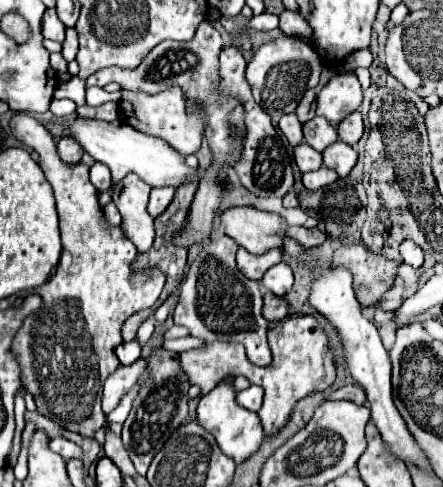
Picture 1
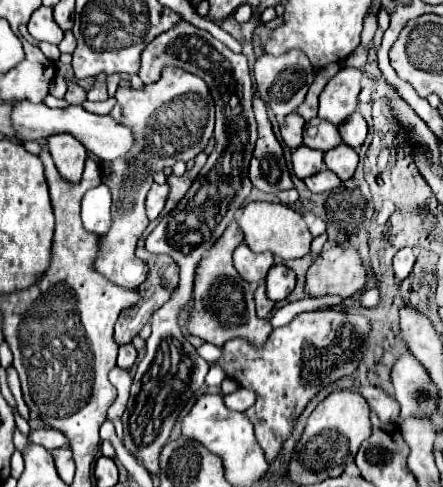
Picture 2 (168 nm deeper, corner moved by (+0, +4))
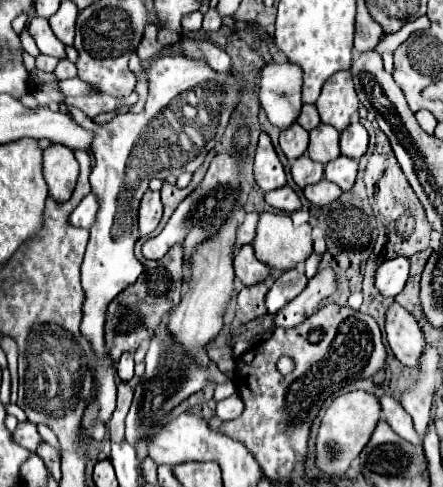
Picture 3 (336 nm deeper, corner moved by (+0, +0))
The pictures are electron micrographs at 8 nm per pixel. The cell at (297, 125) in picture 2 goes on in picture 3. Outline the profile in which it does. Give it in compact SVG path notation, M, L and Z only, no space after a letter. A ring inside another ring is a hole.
M295 122L293 126L289 126L289 130L281 130L279 146L283 154L289 158L289 162L303 156L307 150L307 144L309 144L309 132L301 124Z

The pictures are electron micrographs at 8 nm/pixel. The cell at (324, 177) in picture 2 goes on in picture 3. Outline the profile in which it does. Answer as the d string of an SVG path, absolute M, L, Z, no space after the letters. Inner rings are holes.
M325 178L313 186L307 186L303 192L305 192L305 198L315 206L325 206L329 202L335 202L343 194L343 190L339 186L335 186L333 182L329 182Z

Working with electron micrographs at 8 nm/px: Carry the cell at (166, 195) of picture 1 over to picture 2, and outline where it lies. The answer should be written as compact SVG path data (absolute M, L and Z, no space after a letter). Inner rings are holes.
M153 184L151 186L151 190L147 194L147 216L149 216L149 220L155 220L161 214L161 210L165 206L165 200L167 200L167 194L169 194L167 184L163 184L163 186Z

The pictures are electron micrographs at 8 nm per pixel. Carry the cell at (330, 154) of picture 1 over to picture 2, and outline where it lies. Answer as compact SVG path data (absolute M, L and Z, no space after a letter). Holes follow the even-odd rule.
M339 144L337 148L325 152L325 166L341 180L349 180L357 168L357 152L351 146Z

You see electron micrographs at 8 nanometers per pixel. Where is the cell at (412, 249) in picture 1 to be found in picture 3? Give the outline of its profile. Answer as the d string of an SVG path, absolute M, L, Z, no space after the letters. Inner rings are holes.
M397 256L393 260L383 262L375 274L375 286L385 296L397 296L409 276L409 260L405 256Z

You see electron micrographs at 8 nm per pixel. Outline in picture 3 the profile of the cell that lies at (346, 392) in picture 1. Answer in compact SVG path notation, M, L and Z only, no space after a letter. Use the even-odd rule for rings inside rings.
M383 396L379 398L381 402L381 412L383 412L383 418L385 422L405 440L409 440L411 444L421 444L419 442L419 436L415 434L413 430L413 422L411 422L411 416L403 410L403 406L393 398L393 396Z

